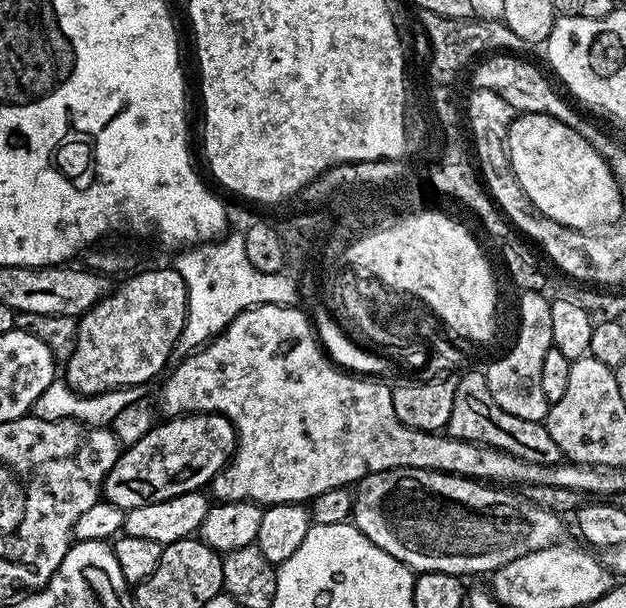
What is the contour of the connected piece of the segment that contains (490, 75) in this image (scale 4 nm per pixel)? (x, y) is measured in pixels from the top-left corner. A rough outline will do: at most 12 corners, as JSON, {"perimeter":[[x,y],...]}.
{"perimeter":[[488,55],[472,73],[477,89],[514,111],[550,115],[588,137],[596,125],[567,105],[528,61]]}

